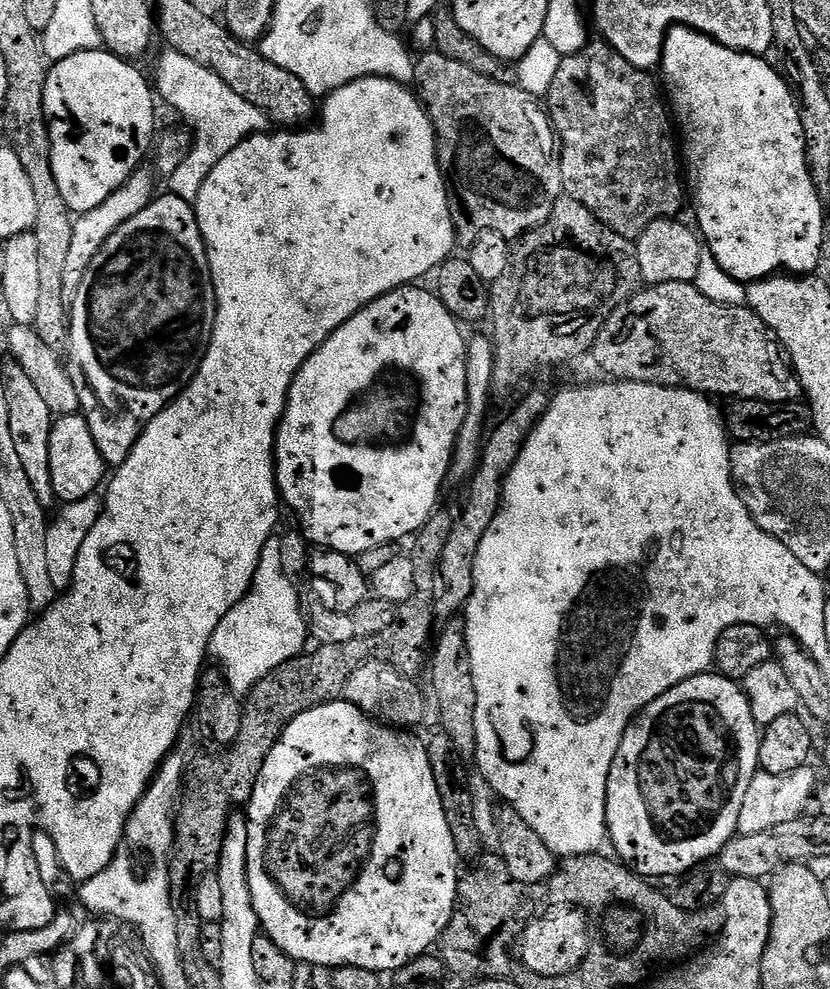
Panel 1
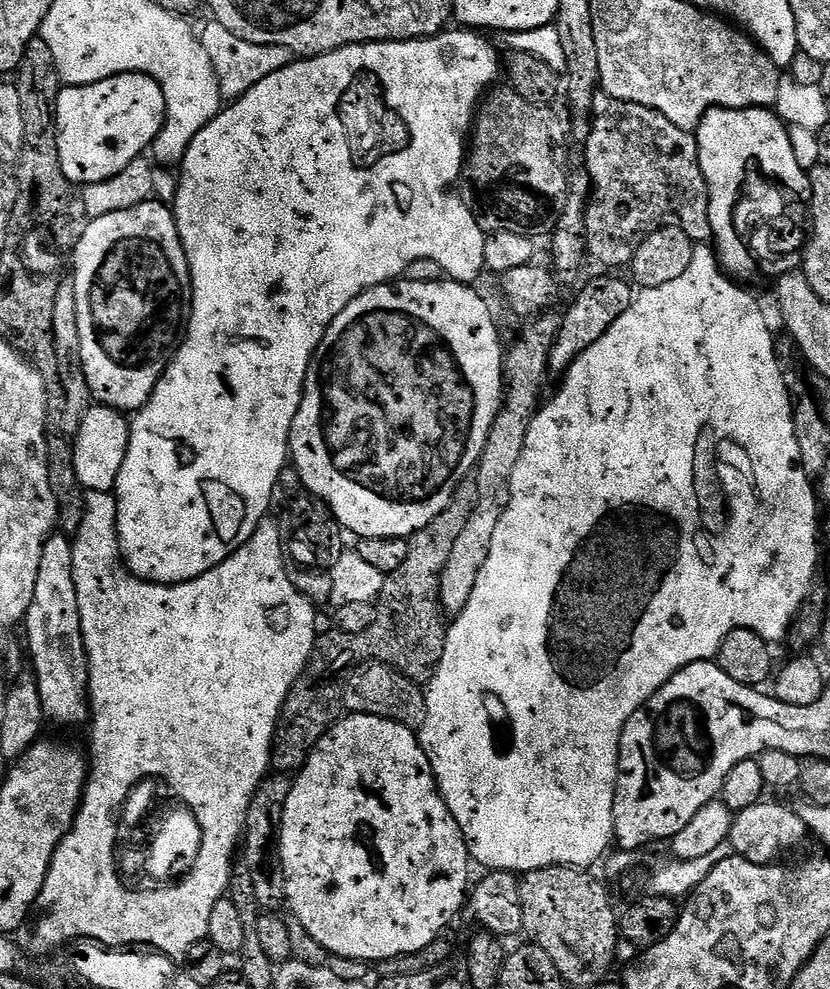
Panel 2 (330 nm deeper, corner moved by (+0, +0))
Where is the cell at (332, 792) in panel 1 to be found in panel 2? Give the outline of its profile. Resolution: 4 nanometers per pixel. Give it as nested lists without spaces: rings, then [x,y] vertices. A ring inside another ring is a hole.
[[[355,714],[345,715],[343,718],[333,724],[330,731],[316,743],[312,753],[306,758],[306,762],[295,773],[292,781],[292,789],[284,803],[282,810],[282,822],[280,823],[280,839],[278,841],[278,855],[280,857],[280,868],[284,871],[284,885],[286,886],[286,908],[291,915],[298,918],[298,922],[302,922],[302,926],[306,926],[306,931],[316,939],[317,942],[322,942],[322,946],[331,955],[341,956],[342,958],[350,958],[351,960],[363,960],[365,962],[379,962],[389,960],[395,956],[409,956],[415,952],[421,952],[426,946],[430,946],[430,942],[434,942],[445,931],[444,927],[455,918],[460,912],[460,907],[465,907],[466,897],[470,892],[470,880],[468,884],[468,864],[470,865],[470,857],[468,855],[468,847],[462,838],[462,830],[458,830],[458,822],[454,822],[454,814],[450,814],[450,810],[446,806],[446,802],[442,798],[442,794],[436,785],[436,779],[432,773],[430,762],[426,758],[426,754],[420,745],[420,737],[415,731],[406,726],[402,726],[398,722],[390,722],[386,718],[374,718],[373,716],[358,716]]]

